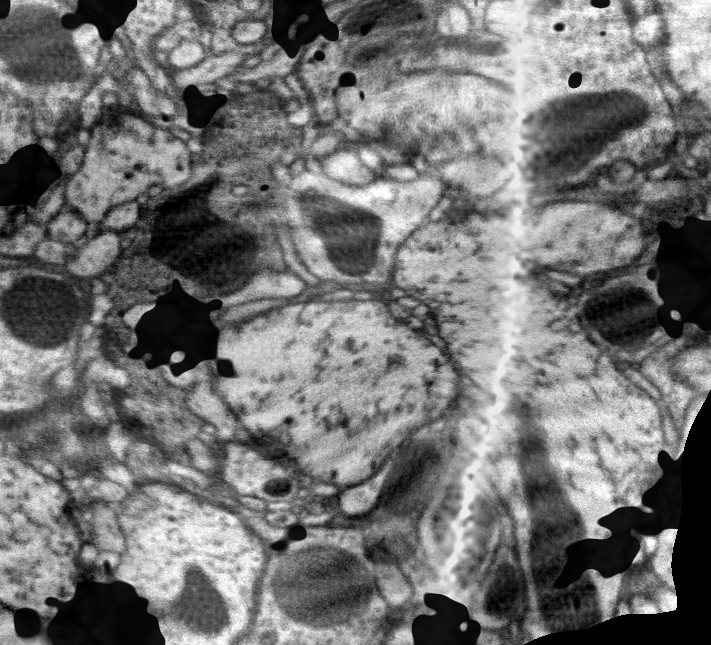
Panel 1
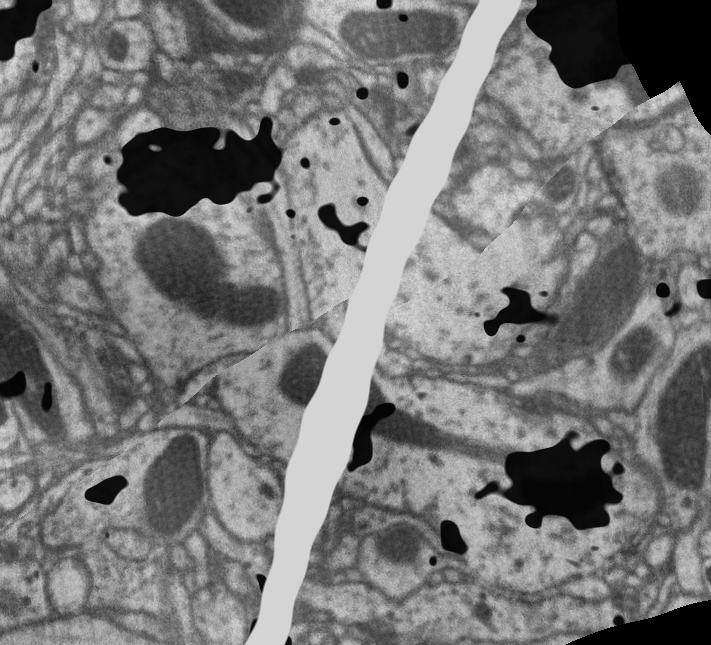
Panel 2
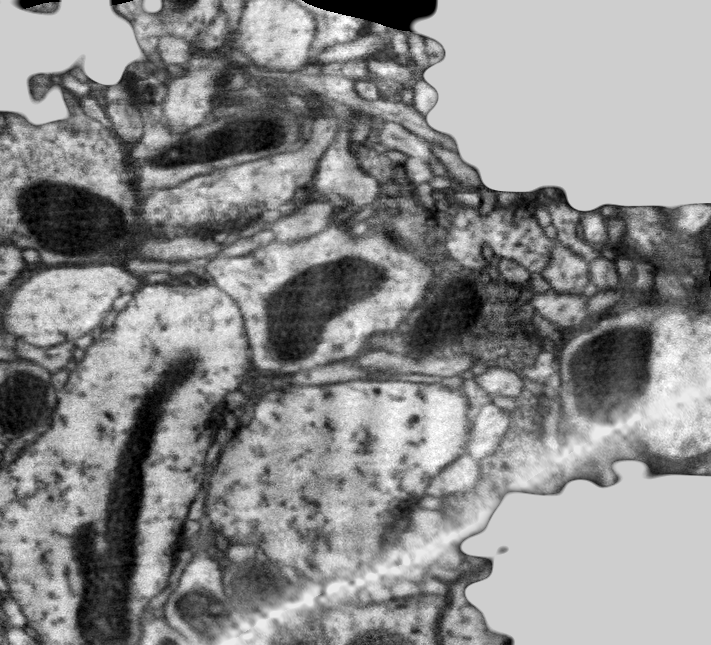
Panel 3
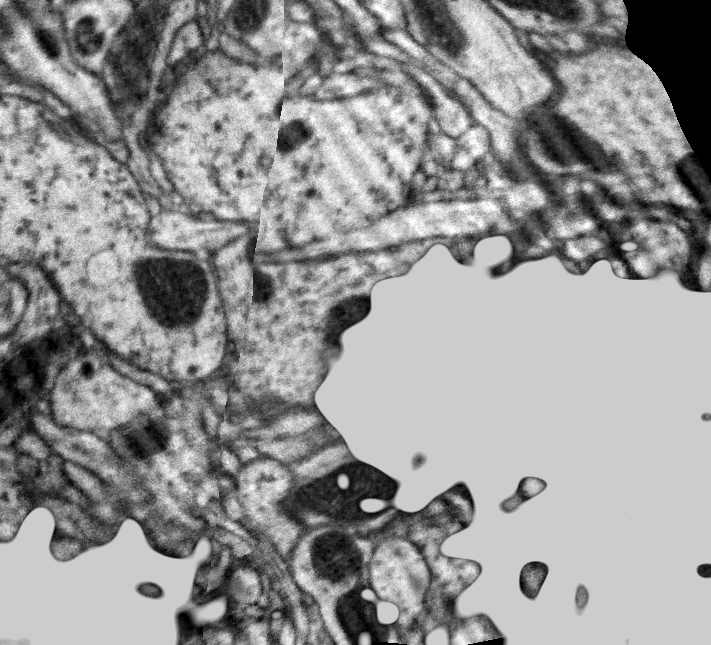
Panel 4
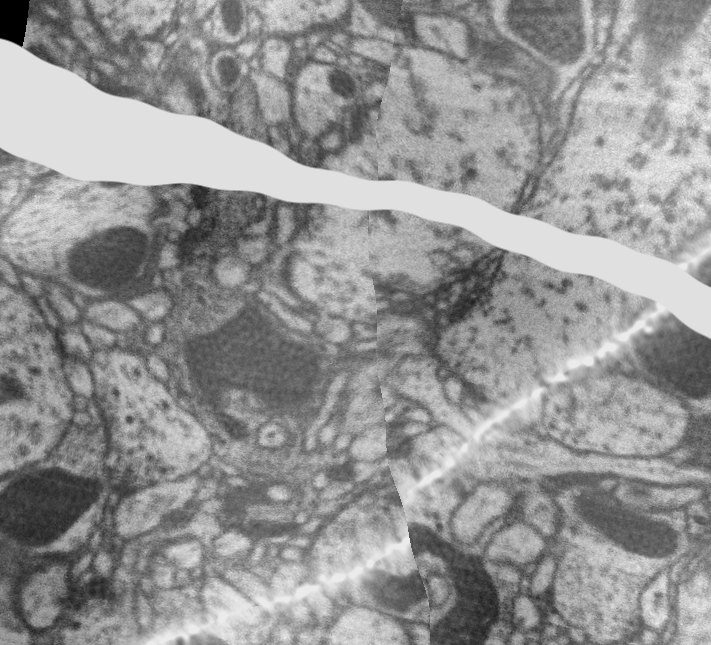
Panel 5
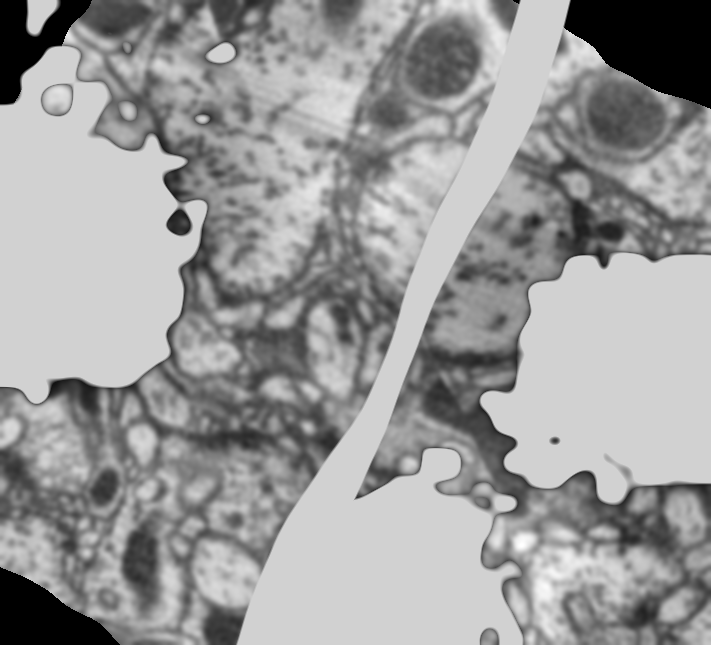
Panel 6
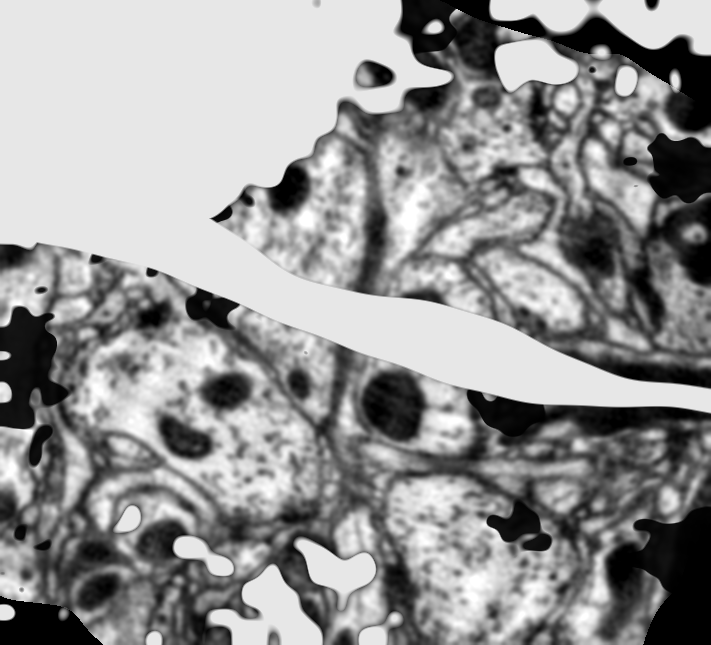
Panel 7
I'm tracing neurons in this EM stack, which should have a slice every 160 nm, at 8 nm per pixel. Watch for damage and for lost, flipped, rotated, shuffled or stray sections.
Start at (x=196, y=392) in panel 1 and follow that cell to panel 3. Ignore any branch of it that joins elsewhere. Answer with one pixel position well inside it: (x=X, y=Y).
(x=460, y=477)

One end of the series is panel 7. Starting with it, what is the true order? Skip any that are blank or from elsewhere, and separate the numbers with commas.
7, 4, 2, 3, 1, 5, 6

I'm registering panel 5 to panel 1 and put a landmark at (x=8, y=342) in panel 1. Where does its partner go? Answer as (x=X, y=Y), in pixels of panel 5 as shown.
(x=75, y=226)

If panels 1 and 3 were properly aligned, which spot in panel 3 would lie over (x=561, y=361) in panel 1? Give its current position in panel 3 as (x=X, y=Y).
(x=81, y=454)

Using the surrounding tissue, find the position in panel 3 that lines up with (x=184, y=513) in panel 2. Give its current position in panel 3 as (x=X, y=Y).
(x=57, y=238)

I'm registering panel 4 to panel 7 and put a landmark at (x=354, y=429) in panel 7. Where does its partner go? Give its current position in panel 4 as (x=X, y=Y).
(x=191, y=248)

